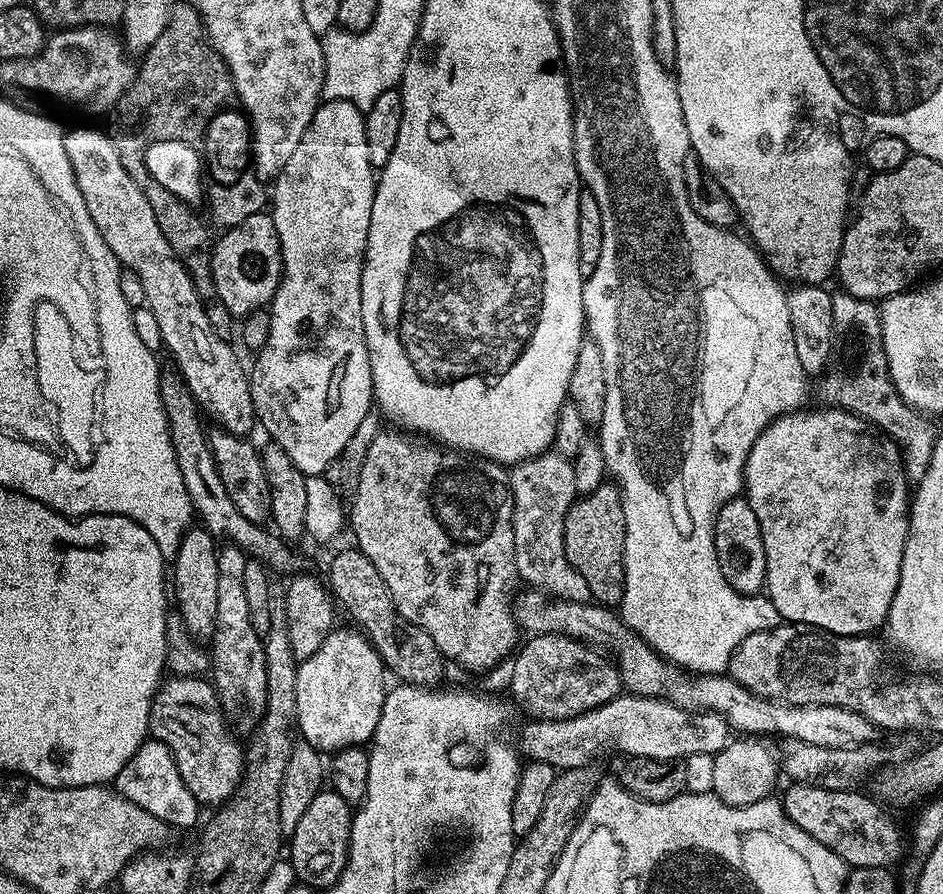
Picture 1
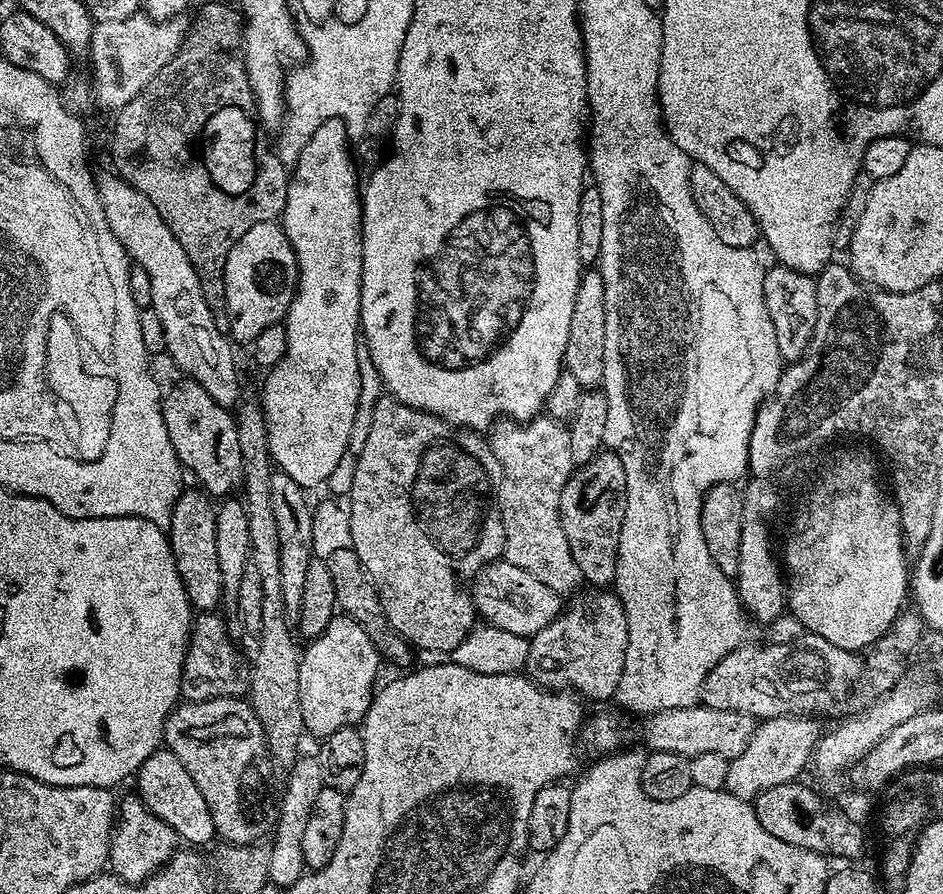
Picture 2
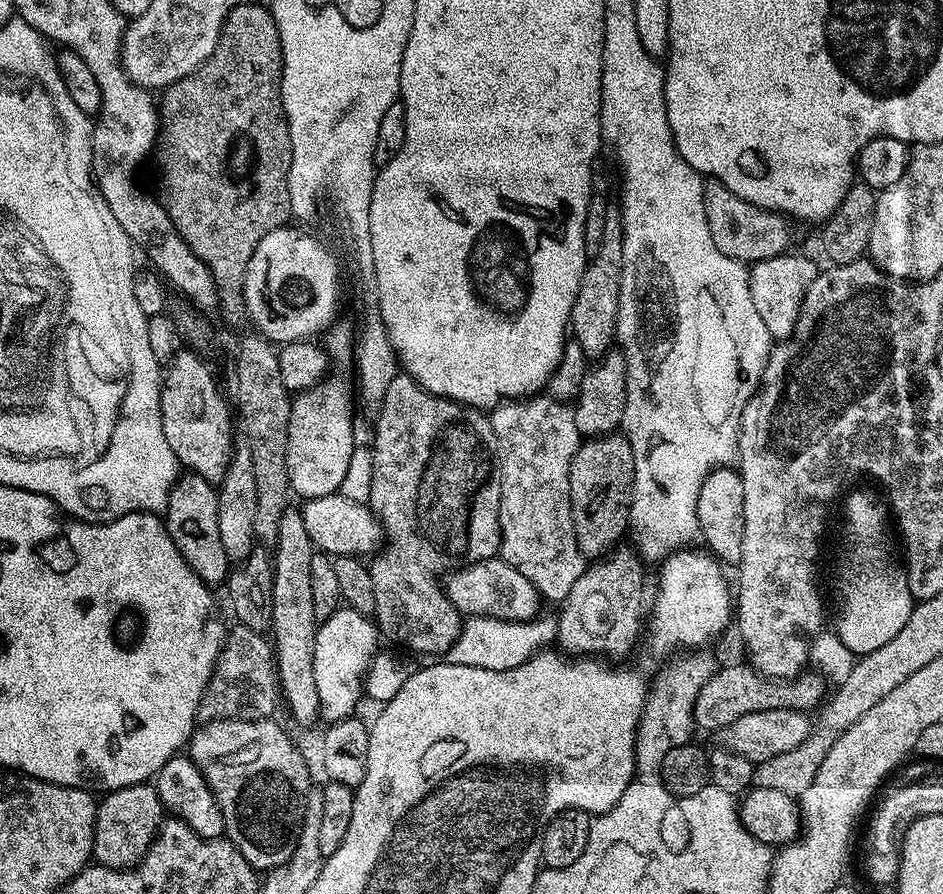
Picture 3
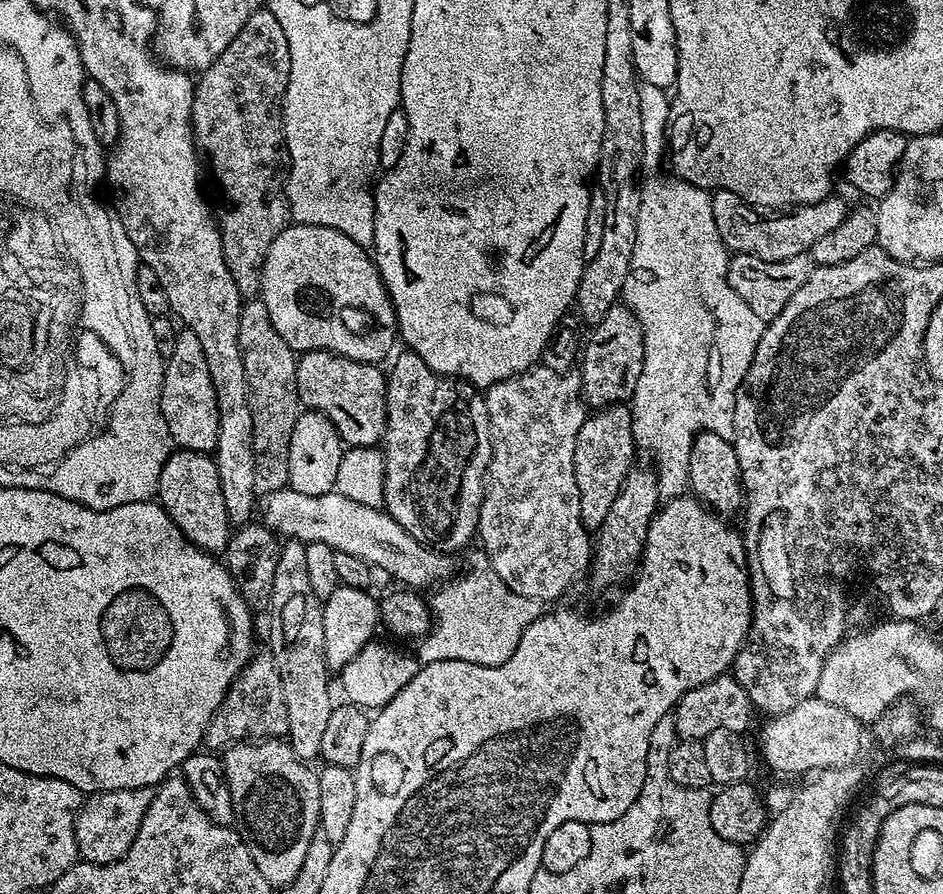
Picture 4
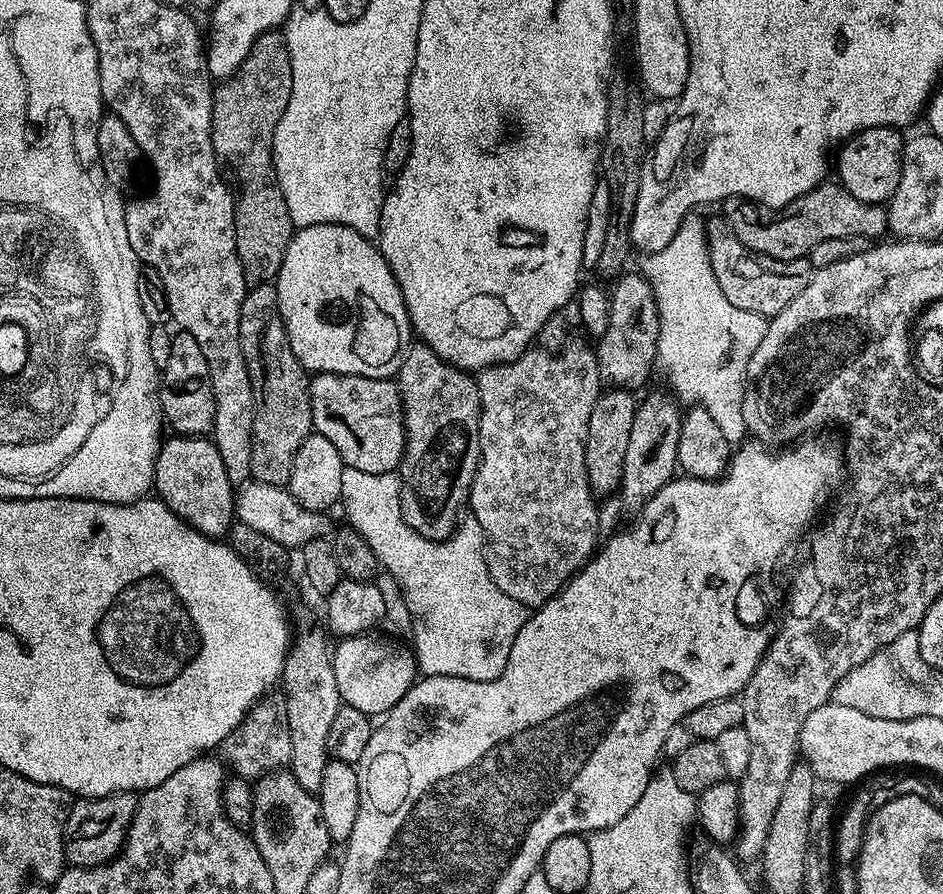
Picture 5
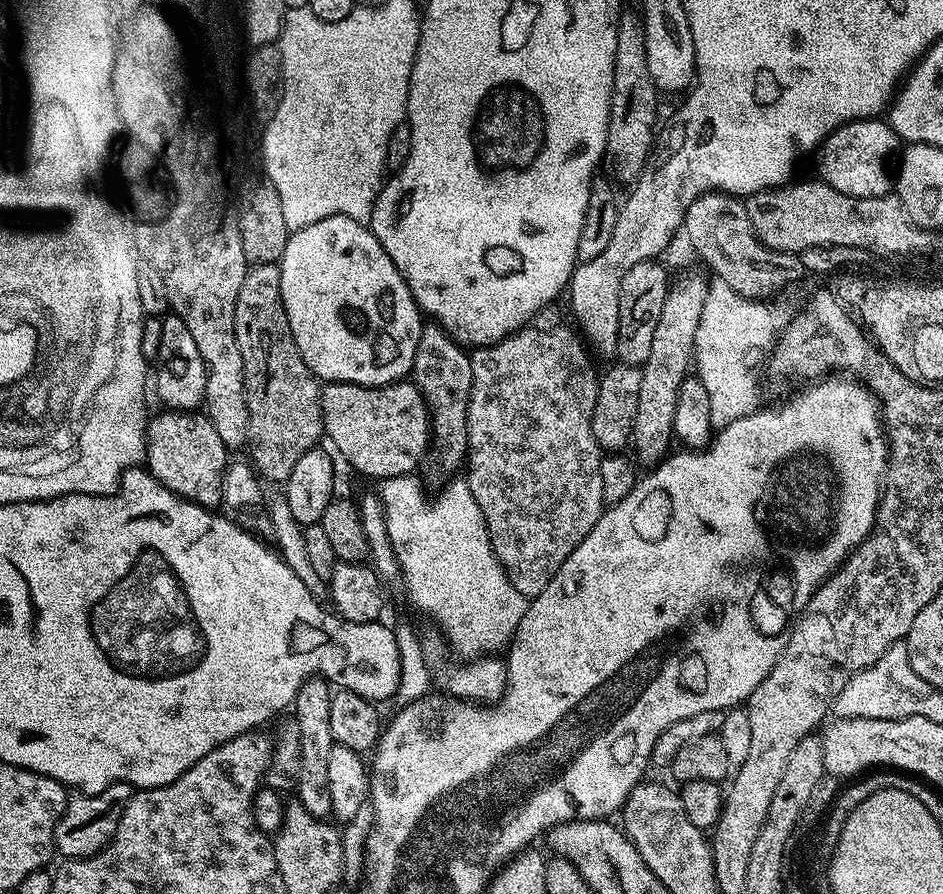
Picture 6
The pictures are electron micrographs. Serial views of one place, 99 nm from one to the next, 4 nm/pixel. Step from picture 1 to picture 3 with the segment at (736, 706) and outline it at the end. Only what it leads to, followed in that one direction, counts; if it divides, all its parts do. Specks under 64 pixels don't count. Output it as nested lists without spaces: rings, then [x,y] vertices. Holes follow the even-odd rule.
[[[499,558],[479,560],[473,564],[463,565],[455,569],[448,578],[448,584],[446,580],[447,594],[452,599],[452,604],[462,614],[493,616],[499,620],[534,620],[541,615],[540,603],[542,603],[542,597],[540,591],[530,582],[530,578],[526,578],[526,574],[518,574],[518,570],[514,570],[514,566],[510,566]]]

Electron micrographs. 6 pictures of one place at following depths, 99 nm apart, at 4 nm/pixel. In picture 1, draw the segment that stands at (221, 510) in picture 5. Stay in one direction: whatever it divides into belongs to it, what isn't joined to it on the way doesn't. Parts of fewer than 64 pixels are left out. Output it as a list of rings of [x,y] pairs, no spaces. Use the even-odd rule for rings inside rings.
[[[203,526],[189,527],[184,533],[182,542],[178,546],[174,559],[170,564],[170,592],[174,597],[175,611],[180,613],[186,630],[197,638],[211,637],[212,631],[216,629],[216,615],[218,614],[218,551],[217,537],[213,536]]]

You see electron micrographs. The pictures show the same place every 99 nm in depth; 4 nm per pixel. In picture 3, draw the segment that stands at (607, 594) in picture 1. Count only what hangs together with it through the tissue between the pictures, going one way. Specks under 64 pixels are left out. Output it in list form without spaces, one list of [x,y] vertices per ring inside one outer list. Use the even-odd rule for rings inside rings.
[[[622,434],[587,439],[576,449],[570,466],[570,510],[574,538],[585,561],[595,562],[617,547],[620,535],[629,527],[628,510],[632,507],[634,454]]]

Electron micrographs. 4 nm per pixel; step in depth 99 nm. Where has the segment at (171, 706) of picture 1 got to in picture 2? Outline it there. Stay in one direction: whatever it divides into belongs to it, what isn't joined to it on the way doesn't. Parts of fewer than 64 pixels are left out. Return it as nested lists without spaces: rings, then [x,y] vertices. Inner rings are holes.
[[[214,696],[210,700],[188,700],[177,703],[164,724],[163,743],[167,751],[172,752],[178,758],[178,762],[182,762],[182,766],[186,766],[186,774],[194,778],[194,786],[198,786],[202,798],[206,798],[206,806],[210,806],[210,818],[214,818],[216,836],[219,839],[224,839],[229,845],[259,845],[263,841],[260,839],[264,835],[267,837],[275,829],[278,819],[278,800],[275,795],[268,796],[268,791],[272,788],[274,761],[268,753],[268,743],[256,717],[256,711],[247,699]]]

